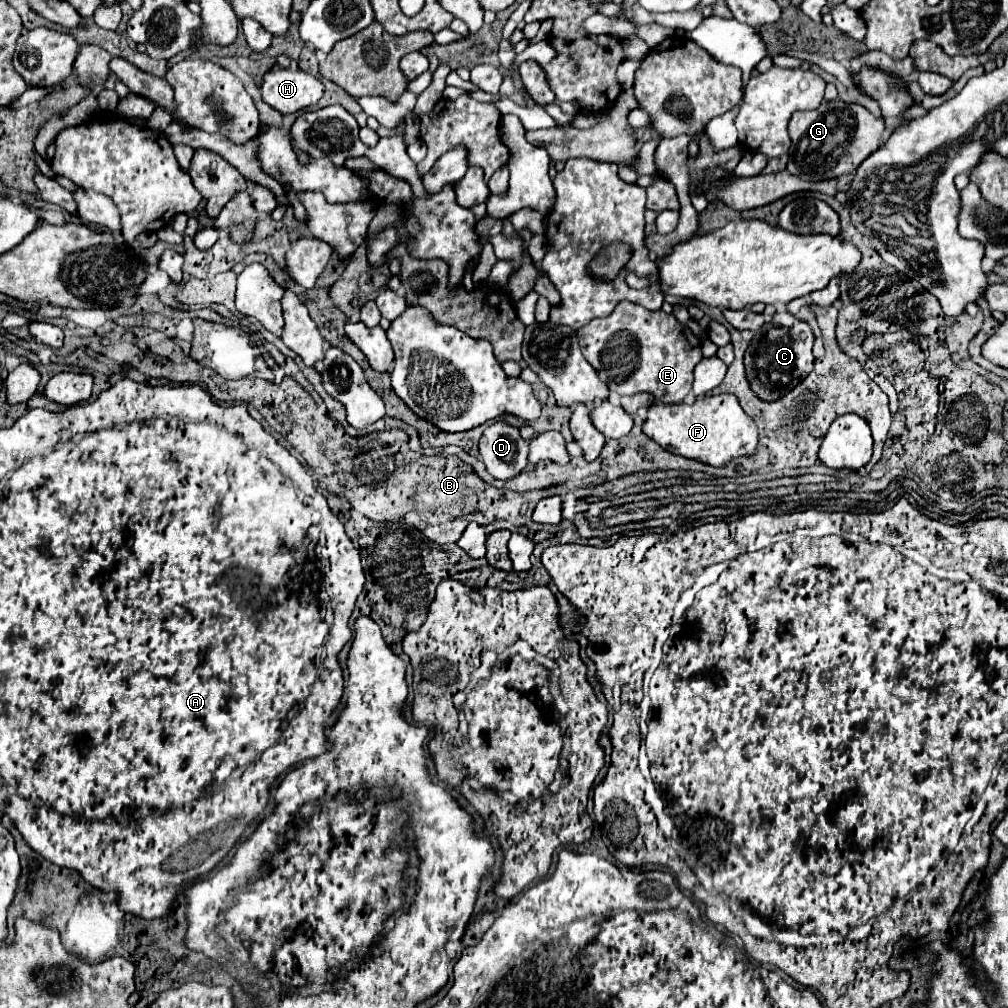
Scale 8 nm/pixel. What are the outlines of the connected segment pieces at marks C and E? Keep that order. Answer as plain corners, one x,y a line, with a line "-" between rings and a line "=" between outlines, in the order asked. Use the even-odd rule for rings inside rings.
787,311
775,313
771,323
763,325
755,333
753,341
745,351
745,371
753,391
761,399
773,401
785,395
785,391
793,389
793,383
797,383
797,379
803,379
813,369
815,357
811,353
811,347
813,347
813,333
807,323
799,321
=
623,301
615,307
615,311
603,319
591,319
577,331
577,341
583,357
593,365
599,379
607,383
607,387
619,395
633,395
647,391
655,395
657,401
663,403
679,403
691,391
693,385
693,369
703,359
701,341
687,325
681,325
673,315
665,311
649,311
637,303

